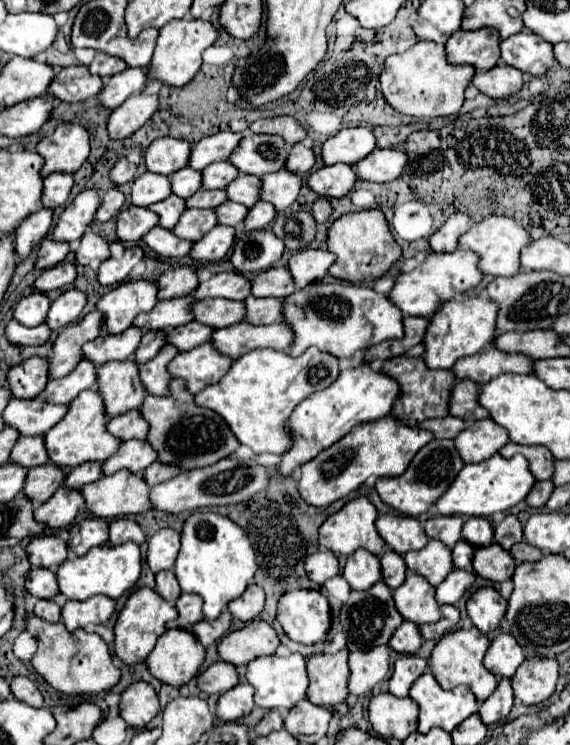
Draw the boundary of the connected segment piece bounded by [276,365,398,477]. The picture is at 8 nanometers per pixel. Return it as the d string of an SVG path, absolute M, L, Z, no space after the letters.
M360 365L356 369L342 371L338 379L328 387L322 389L308 399L304 399L294 413L288 417L288 433L292 437L292 447L280 455L278 475L288 477L298 465L314 459L322 449L328 449L336 441L340 441L354 425L378 421L390 415L392 405L398 397L398 383L384 375L382 371L372 371L368 365Z

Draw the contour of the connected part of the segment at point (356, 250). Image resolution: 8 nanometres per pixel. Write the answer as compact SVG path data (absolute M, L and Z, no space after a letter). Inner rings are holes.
M378 209L372 211L358 211L358 213L346 213L340 219L336 219L328 229L328 251L336 255L334 265L328 269L328 273L336 279L358 283L358 281L374 281L382 277L392 263L398 261L402 249L394 241L390 227L384 219L384 213Z

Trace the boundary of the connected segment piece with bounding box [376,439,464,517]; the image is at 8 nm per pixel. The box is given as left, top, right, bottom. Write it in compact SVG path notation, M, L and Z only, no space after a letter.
M434 439L420 449L420 453L412 459L410 467L406 469L406 473L402 473L400 477L380 477L376 481L376 491L388 507L400 511L402 515L416 517L426 513L428 507L432 507L434 501L450 487L454 477L460 473L462 465L464 461L460 459L452 439Z

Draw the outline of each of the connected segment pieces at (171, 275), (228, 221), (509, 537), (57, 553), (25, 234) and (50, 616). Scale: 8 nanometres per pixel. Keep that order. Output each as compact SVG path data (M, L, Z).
M176 267L162 273L156 285L158 285L158 301L170 297L186 297L198 287L198 277L196 271L190 267Z
M224 201L222 205L218 205L218 209L214 209L214 213L216 213L216 217L218 217L218 223L220 223L220 225L238 227L238 225L244 221L244 217L246 217L248 209L246 209L244 205L238 205L238 203Z
M506 515L502 523L494 529L496 543L500 543L504 549L510 549L512 545L522 541L522 525L514 515Z
M58 535L34 537L26 551L32 567L44 567L52 571L56 571L68 557L68 545Z
M52 209L34 211L22 225L16 229L16 253L26 259L36 243L40 243L52 225Z
M40 599L40 601L36 601L34 615L36 615L36 617L40 617L40 619L44 619L44 621L58 623L58 621L60 621L60 607L58 607L54 601Z

